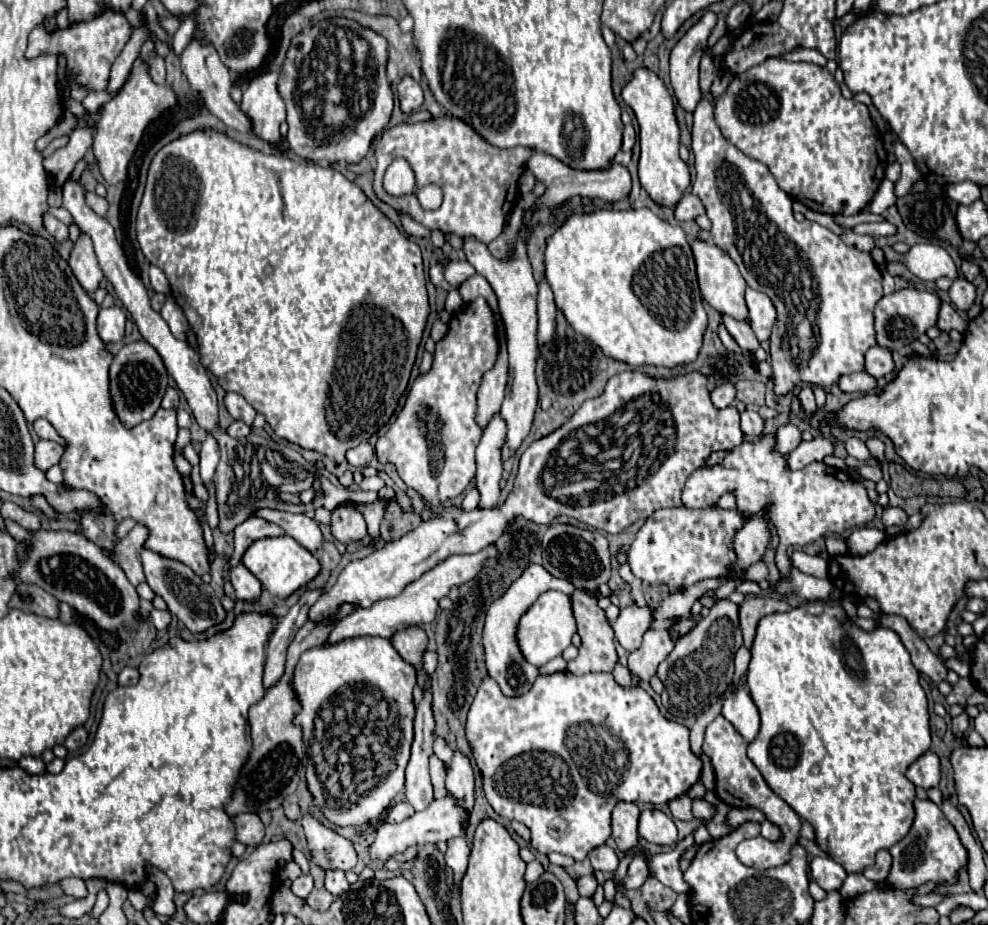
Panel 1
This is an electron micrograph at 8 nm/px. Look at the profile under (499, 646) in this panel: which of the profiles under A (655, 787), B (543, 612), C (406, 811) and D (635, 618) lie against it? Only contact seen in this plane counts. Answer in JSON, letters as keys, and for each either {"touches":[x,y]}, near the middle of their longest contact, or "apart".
{"A":{"touches":[508,695]},"B":{"touches":[519,619]},"C":"apart","D":"apart"}

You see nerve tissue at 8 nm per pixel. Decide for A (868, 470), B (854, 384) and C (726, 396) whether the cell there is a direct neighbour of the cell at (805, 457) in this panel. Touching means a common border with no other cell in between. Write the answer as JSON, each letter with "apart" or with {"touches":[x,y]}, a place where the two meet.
{"A":"apart","B":"apart","C":"apart"}

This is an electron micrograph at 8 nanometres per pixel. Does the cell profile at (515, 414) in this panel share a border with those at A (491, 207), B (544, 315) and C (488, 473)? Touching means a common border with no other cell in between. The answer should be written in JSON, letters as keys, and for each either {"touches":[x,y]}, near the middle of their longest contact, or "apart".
{"A":{"touches":[476,238]},"B":{"touches":[536,318]},"C":{"touches":[504,436]}}

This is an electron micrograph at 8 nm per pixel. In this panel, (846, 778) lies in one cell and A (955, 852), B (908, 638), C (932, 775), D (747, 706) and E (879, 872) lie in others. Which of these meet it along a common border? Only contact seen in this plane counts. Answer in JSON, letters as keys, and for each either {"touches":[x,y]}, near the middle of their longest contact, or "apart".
{"A":{"touches":[909,828]},"B":{"touches":[905,648]},"C":{"touches":[909,766]},"D":{"touches":[758,713]},"E":{"touches":[874,858]}}

